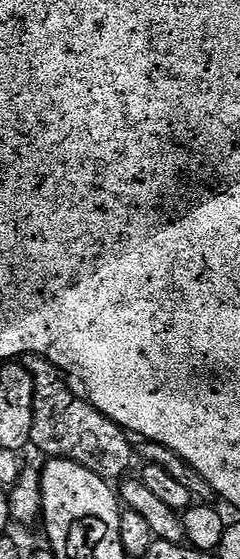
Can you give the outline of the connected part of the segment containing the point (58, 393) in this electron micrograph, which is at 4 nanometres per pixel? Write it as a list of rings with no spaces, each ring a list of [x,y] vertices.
[[[34,359],[29,362],[28,368],[34,376],[35,381],[35,425],[33,434],[33,444],[39,445],[44,452],[50,453],[51,458],[69,457],[71,461],[80,463],[84,467],[88,467],[88,471],[92,471],[96,475],[100,475],[105,481],[118,483],[127,476],[125,474],[134,465],[134,457],[136,461],[136,445],[132,440],[131,434],[125,429],[120,428],[115,421],[108,419],[108,415],[94,406],[91,401],[86,400],[81,395],[72,394],[66,390],[68,381],[63,374],[48,361]]]

